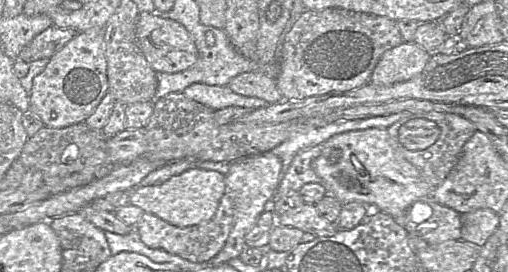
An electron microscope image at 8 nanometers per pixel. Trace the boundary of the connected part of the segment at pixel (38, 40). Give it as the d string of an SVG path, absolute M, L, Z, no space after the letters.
M50 26L21 49L17 60L22 60L29 64L40 59L50 59L77 33L78 31L73 28Z

